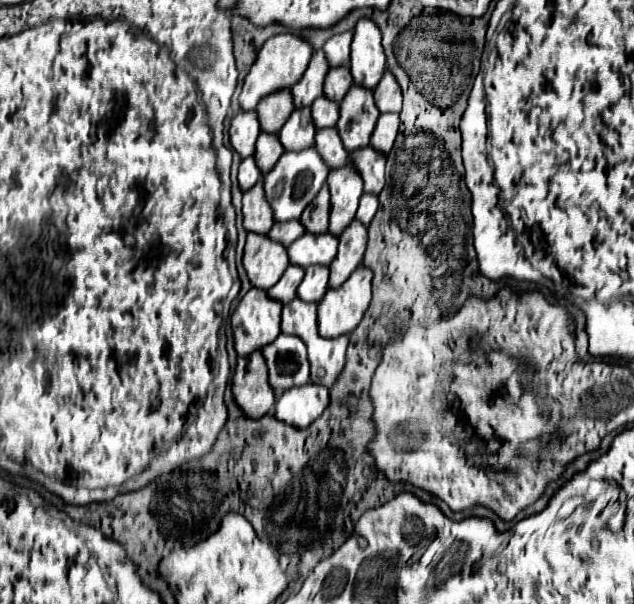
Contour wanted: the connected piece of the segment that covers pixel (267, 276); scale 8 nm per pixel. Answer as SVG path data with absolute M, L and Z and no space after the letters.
M256 232L248 234L244 248L244 268L252 286L266 290L272 288L288 264L290 260L286 256L286 246L270 240L268 236L258 236Z

